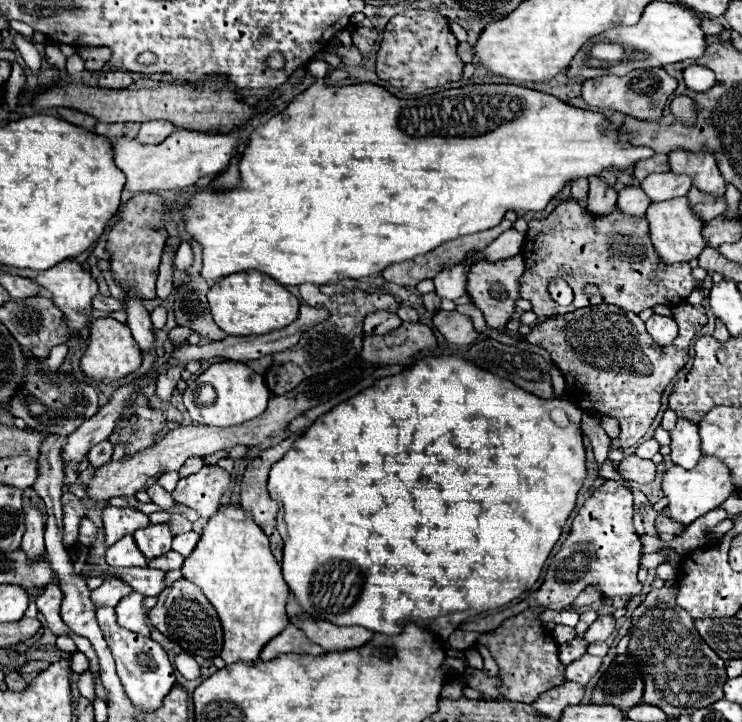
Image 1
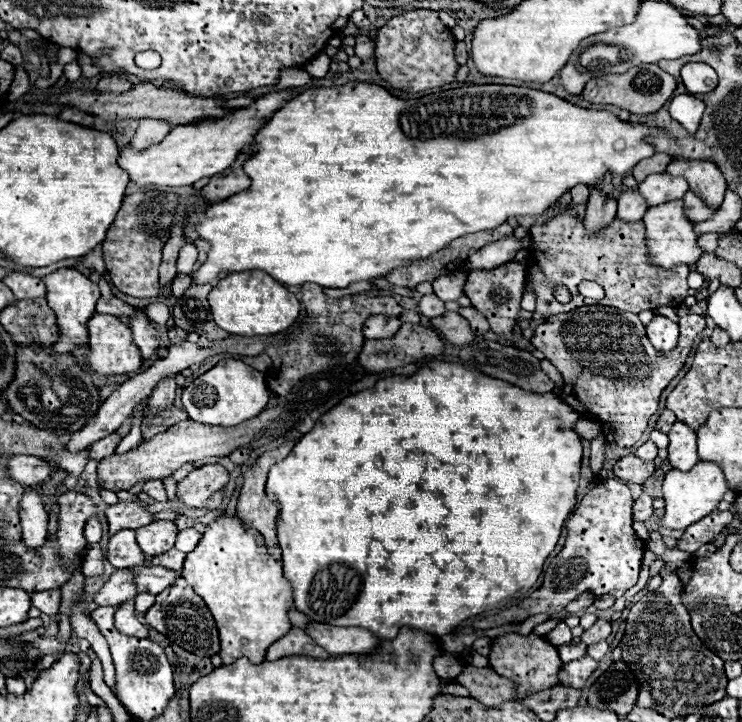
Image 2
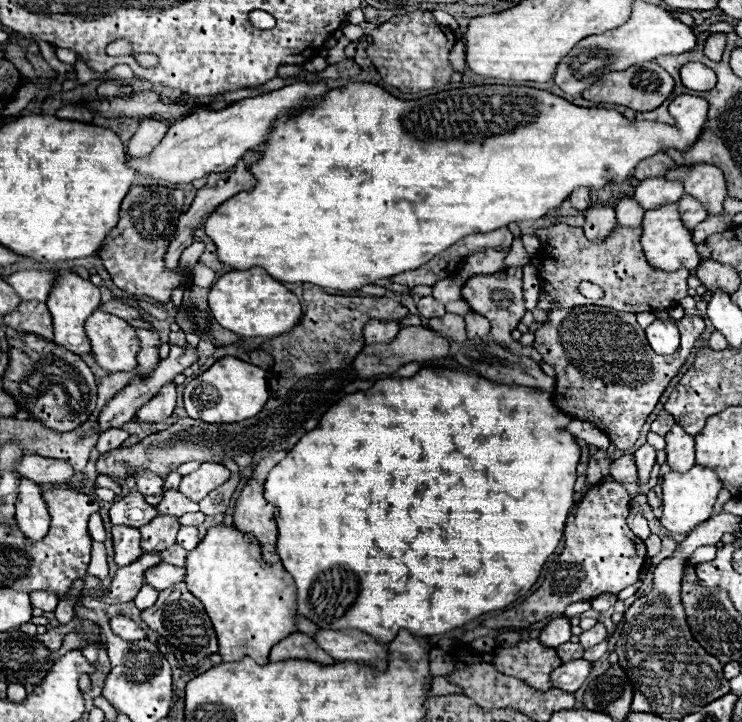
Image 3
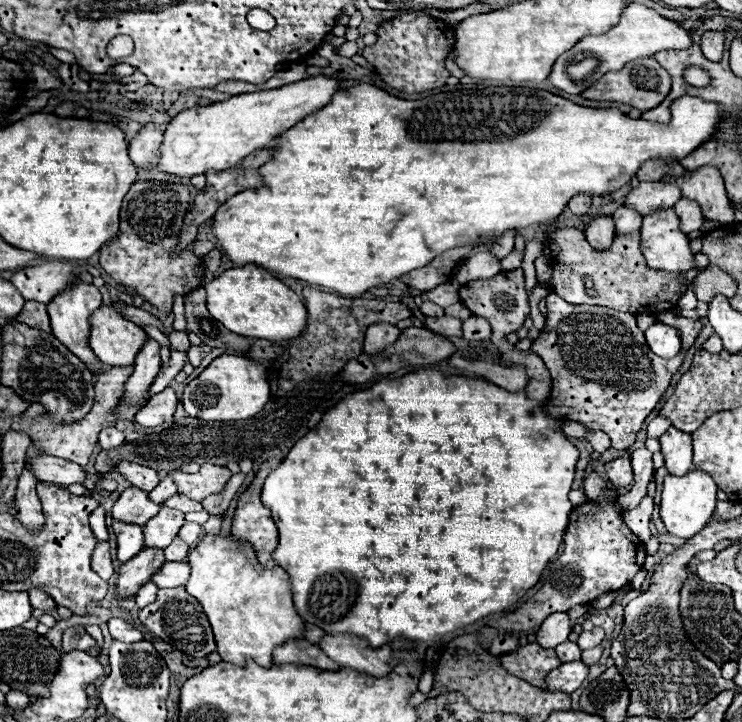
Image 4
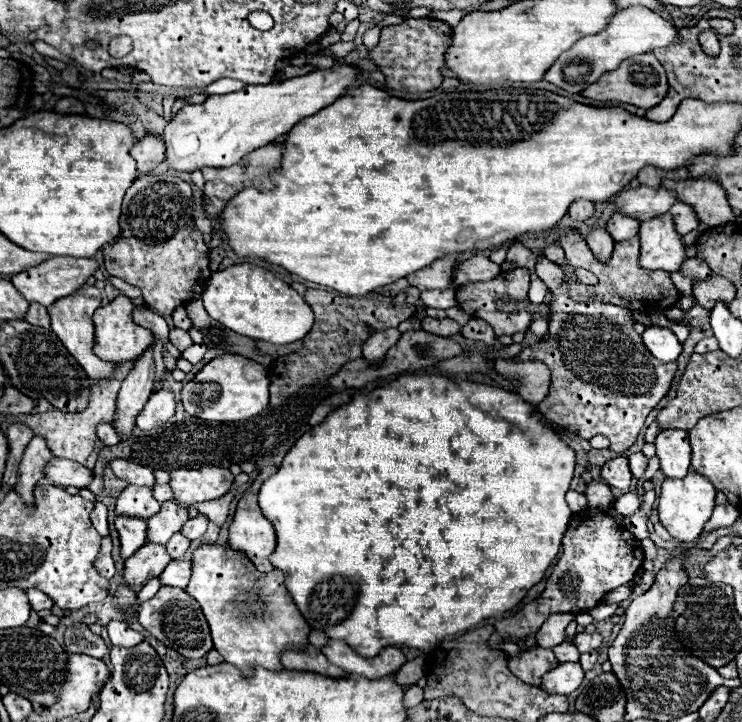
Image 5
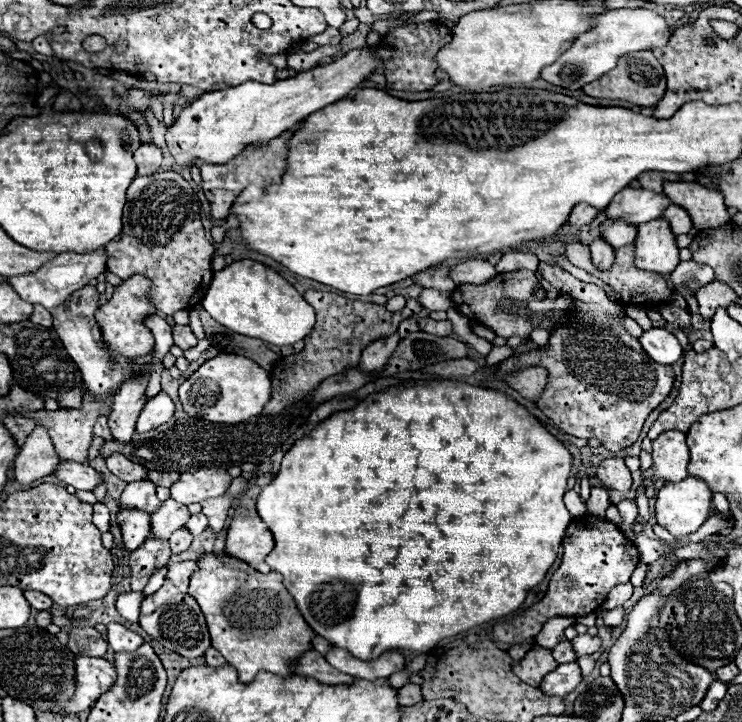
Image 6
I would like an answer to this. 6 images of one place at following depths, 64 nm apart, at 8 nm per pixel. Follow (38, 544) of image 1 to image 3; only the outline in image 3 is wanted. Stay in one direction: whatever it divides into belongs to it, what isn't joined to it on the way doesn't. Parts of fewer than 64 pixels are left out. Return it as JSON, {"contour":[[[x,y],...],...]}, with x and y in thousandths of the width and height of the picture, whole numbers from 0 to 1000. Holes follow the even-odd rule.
{"contour":[[[40,665],[27,668],[27,687],[22,695],[22,723],[24,731],[32,737],[32,742],[40,748],[57,748],[65,737],[67,729],[65,704],[59,698],[54,673]]]}

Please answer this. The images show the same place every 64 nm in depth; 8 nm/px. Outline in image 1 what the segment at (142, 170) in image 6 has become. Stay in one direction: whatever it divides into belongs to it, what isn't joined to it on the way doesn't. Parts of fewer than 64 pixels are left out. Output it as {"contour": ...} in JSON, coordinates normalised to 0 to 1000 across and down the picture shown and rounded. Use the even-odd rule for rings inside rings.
{"contour":[[[202,166],[202,169],[191,169],[189,186],[183,188],[186,197],[191,199],[216,199],[218,194],[224,194],[229,186],[235,186],[240,177],[229,169],[221,166]]]}

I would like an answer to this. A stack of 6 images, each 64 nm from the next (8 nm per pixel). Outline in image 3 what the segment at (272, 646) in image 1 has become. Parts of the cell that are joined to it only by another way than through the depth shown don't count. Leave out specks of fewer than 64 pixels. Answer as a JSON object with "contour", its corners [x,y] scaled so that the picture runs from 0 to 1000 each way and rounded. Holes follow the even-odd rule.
{"contour":[[[396,875],[385,881],[383,886],[377,886],[377,892],[372,892],[364,900],[364,917],[380,917],[380,914],[394,914],[394,911],[420,914],[431,920],[450,920],[450,914],[439,903],[434,903],[434,898],[429,898],[429,892],[423,892],[418,881],[407,875]]]}

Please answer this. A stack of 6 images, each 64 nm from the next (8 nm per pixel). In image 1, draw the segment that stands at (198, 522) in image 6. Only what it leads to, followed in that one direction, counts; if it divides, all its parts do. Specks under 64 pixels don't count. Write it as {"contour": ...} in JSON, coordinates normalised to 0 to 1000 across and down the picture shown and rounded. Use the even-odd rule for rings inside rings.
{"contour":[[[264,737],[240,740],[240,742],[235,742],[235,748],[232,748],[232,762],[237,762],[240,767],[245,767],[245,770],[251,773],[251,770],[259,767],[259,762],[261,762],[267,745],[270,745],[270,742],[267,742]]]}

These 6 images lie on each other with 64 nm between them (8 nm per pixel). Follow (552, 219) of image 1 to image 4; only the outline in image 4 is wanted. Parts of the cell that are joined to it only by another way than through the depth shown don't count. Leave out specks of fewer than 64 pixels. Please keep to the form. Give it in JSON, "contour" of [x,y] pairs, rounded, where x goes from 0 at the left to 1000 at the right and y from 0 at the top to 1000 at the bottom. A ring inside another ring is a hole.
{"contour":[[[749,316],[747,321],[736,321],[736,330],[744,338],[755,341],[755,352],[741,357],[744,388],[739,399],[749,404],[752,410],[757,410],[765,421],[819,424],[833,432],[873,435],[873,432],[895,432],[895,429],[911,427],[914,416],[927,402],[922,396],[922,385],[916,385],[919,377],[895,377],[895,374],[879,374],[871,368],[871,360],[863,349],[863,321],[830,324],[822,343],[811,349],[801,346],[790,335],[787,321],[776,316]],[[790,382],[801,388],[801,396],[806,404],[803,413],[790,410],[790,402],[787,402]]]}

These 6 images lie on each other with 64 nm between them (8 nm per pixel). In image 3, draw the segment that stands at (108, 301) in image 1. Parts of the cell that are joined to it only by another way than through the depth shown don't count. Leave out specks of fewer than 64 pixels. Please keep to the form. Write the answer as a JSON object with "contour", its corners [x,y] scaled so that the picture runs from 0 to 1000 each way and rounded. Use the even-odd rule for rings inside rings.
{"contour":[[[162,416],[140,418],[140,421],[135,421],[135,429],[148,432],[148,435],[154,435],[154,438],[159,438],[159,440],[167,440],[167,443],[191,440],[191,435],[189,435],[189,429],[186,429],[186,427],[178,427],[178,424],[173,424],[173,421],[162,418]]]}

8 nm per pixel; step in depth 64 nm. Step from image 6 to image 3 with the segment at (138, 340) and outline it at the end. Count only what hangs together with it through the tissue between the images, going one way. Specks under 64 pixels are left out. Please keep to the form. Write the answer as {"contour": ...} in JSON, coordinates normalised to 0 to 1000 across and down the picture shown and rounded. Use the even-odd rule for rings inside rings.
{"contour":[[[129,429],[116,443],[116,463],[124,474],[129,504],[146,518],[175,515],[186,507],[183,493],[189,488],[189,474],[183,457],[167,443]]]}

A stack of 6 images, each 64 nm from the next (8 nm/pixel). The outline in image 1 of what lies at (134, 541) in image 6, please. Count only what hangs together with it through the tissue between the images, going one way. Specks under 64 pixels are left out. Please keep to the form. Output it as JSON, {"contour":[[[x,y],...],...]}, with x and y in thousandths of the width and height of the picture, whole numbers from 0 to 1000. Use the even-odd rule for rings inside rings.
{"contour":[[[167,742],[159,753],[151,753],[143,762],[143,778],[154,787],[197,787],[199,776],[186,765],[178,742]]]}

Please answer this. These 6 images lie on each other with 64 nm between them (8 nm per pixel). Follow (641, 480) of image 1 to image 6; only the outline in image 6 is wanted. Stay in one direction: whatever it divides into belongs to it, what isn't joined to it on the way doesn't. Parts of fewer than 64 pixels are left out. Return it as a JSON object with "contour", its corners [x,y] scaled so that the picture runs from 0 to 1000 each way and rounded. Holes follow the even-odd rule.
{"contour":[[[819,634],[819,637],[814,637],[806,645],[803,659],[819,679],[833,679],[833,676],[849,679],[849,673],[852,673],[849,651],[844,648],[841,634]]]}

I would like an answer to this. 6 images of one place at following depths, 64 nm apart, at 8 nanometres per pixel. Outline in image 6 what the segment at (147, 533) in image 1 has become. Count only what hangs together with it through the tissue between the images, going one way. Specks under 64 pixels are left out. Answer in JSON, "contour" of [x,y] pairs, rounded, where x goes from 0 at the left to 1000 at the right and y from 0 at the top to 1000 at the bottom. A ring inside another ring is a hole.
{"contour":[[[226,690],[224,695],[218,695],[213,709],[205,712],[205,742],[216,748],[226,748],[232,737],[248,731],[253,717],[256,717],[253,704]]]}

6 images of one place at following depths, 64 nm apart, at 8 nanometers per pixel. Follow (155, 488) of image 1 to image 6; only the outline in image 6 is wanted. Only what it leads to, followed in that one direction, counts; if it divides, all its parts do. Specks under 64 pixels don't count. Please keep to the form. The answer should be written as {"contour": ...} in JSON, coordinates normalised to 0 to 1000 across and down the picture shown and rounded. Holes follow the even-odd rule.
{"contour":[[[156,629],[143,634],[143,645],[148,648],[151,657],[156,657],[162,665],[167,668],[189,668],[189,665],[199,665],[199,654],[197,648],[191,648],[189,643],[175,640],[170,632]]]}

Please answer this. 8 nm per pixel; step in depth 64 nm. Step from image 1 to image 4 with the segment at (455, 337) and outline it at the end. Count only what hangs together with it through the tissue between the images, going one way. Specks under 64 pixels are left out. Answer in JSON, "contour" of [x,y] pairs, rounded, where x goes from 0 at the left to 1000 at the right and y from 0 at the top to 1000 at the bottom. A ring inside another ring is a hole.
{"contour":[[[596,438],[596,440],[574,440],[574,454],[596,463],[596,465],[623,465],[623,443],[612,438]]]}

